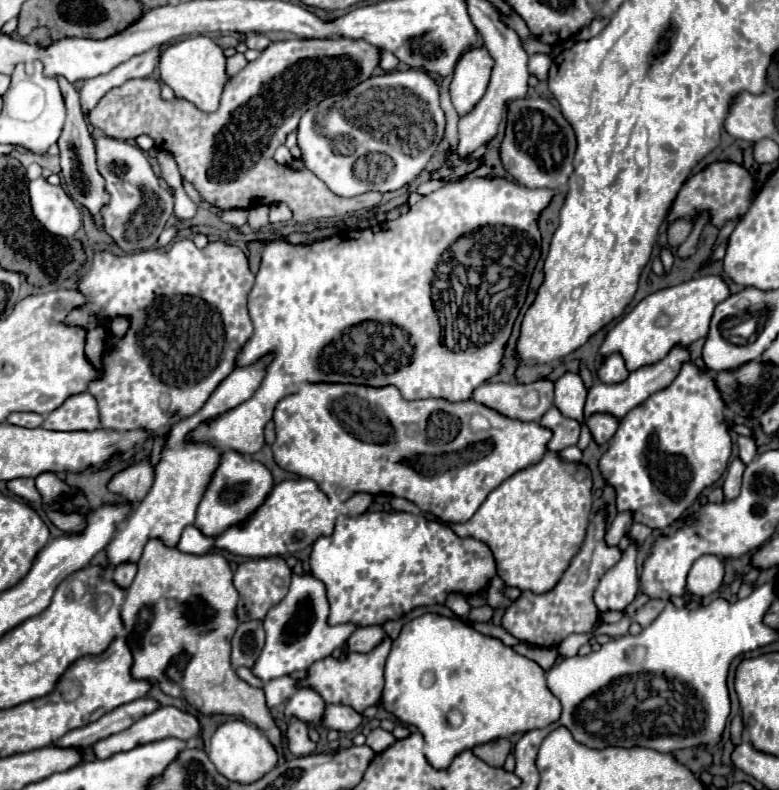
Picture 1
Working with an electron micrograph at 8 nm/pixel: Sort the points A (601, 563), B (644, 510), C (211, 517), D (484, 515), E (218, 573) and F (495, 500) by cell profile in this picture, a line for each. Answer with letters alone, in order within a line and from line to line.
A
B
C
D F
E

